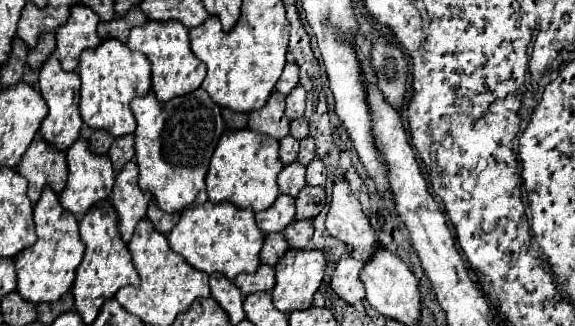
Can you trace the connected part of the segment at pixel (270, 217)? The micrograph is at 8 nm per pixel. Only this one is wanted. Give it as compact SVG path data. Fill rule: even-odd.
M279 195L269 209L257 211L255 219L263 233L281 233L295 219L295 199L291 195Z

